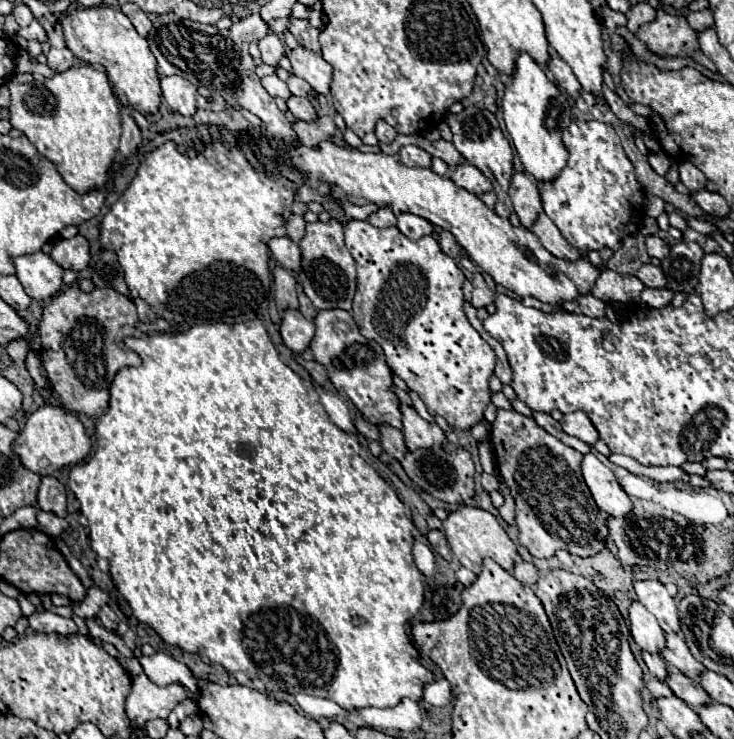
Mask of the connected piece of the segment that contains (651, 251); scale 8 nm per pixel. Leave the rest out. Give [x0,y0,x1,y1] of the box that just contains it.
[647,236,671,260]

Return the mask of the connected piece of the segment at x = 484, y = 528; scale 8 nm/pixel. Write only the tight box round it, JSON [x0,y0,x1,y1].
[443,506,517,574]

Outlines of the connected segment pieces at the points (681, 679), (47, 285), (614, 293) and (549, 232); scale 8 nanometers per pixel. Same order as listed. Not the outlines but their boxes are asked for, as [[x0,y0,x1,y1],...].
[[669,670,711,710],[13,252,63,300],[591,270,643,302],[531,212,581,262]]

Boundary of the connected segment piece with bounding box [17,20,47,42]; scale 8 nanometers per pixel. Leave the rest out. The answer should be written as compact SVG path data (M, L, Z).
M33 20L27 28L19 28L17 34L23 36L23 38L27 38L27 40L39 40L39 42L45 42L47 40L45 30L43 30L43 26L37 20Z

